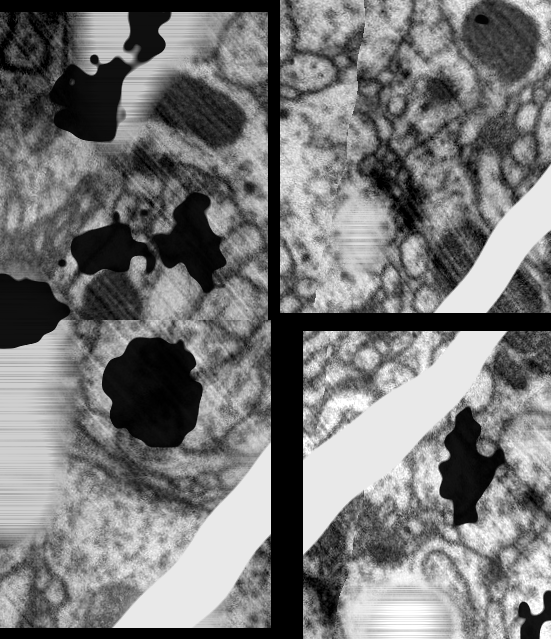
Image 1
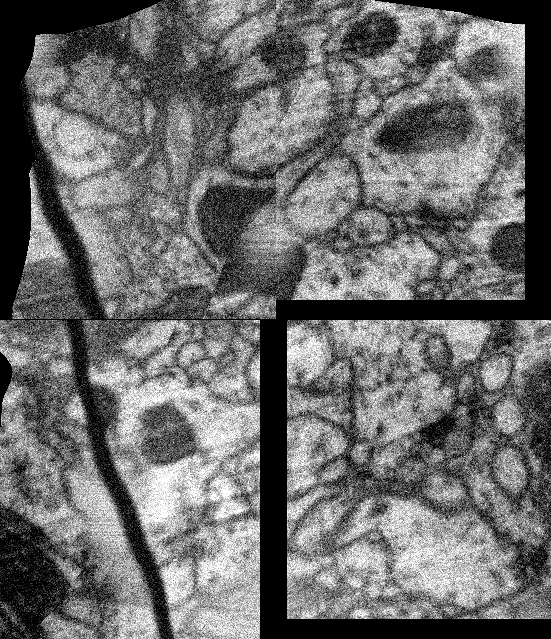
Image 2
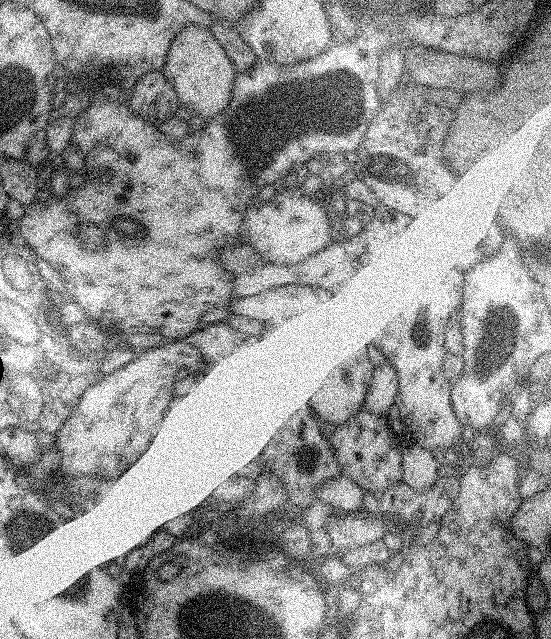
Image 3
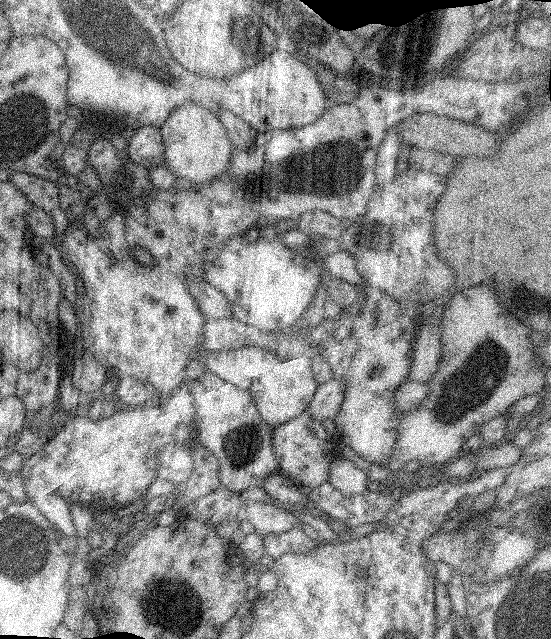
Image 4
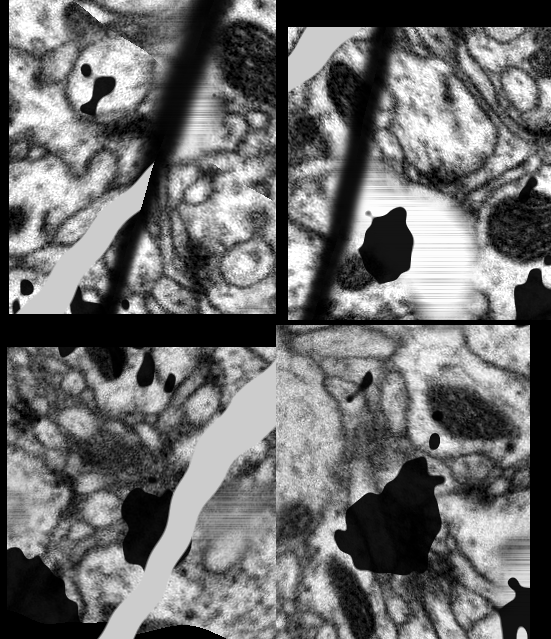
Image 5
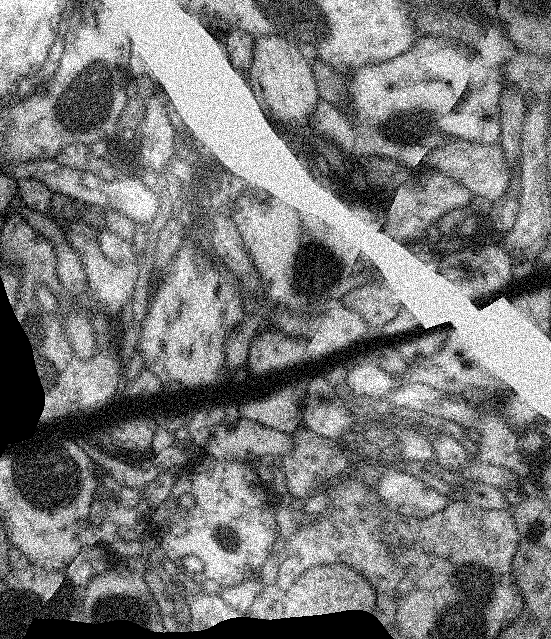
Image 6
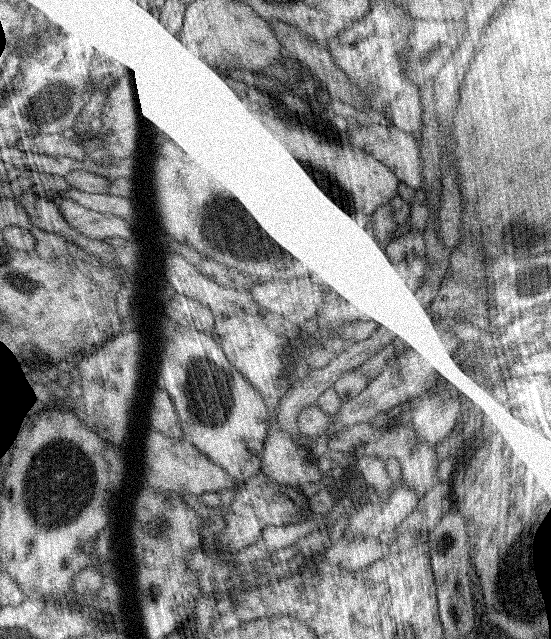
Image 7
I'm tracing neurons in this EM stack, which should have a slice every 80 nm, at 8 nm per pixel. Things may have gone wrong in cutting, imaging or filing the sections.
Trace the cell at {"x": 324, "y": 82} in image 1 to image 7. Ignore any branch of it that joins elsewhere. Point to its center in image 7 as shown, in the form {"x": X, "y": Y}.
{"x": 171, "y": 15}

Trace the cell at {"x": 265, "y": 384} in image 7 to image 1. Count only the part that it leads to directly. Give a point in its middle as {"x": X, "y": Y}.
{"x": 234, "y": 318}

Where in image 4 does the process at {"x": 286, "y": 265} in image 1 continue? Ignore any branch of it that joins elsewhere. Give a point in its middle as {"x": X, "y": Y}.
{"x": 367, "y": 344}

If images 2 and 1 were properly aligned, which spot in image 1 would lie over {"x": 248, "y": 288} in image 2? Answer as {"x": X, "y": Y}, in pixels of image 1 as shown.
{"x": 154, "y": 121}

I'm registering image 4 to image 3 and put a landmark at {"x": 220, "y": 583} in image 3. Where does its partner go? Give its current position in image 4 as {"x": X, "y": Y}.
{"x": 174, "y": 556}

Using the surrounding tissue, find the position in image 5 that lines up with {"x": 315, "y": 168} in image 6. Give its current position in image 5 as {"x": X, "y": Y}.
{"x": 49, "y": 150}

